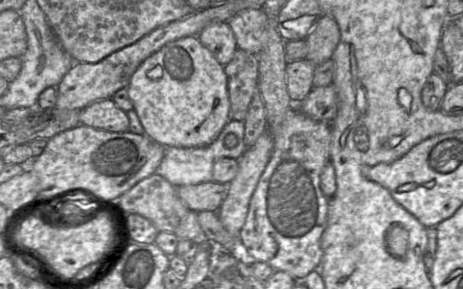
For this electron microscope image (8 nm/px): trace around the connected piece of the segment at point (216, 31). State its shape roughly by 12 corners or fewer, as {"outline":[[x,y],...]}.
{"outline":[[227,22],[204,27],[197,38],[222,66],[237,49]]}

